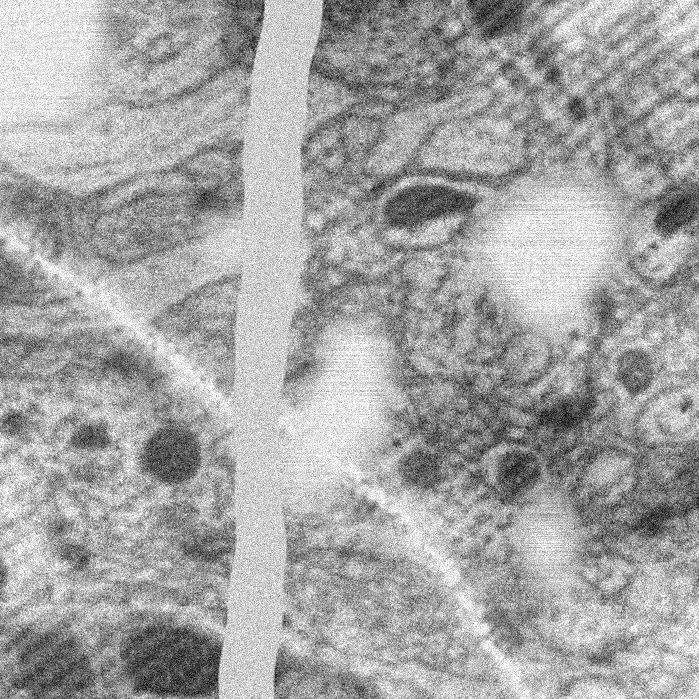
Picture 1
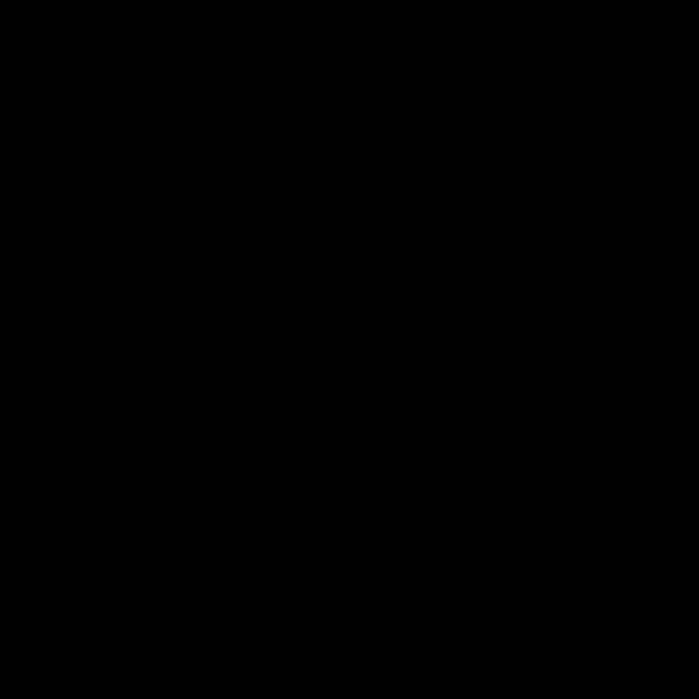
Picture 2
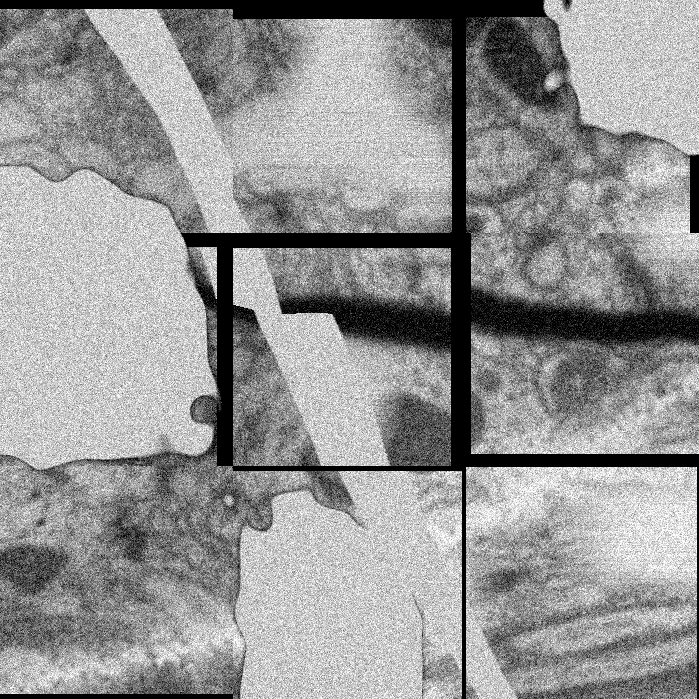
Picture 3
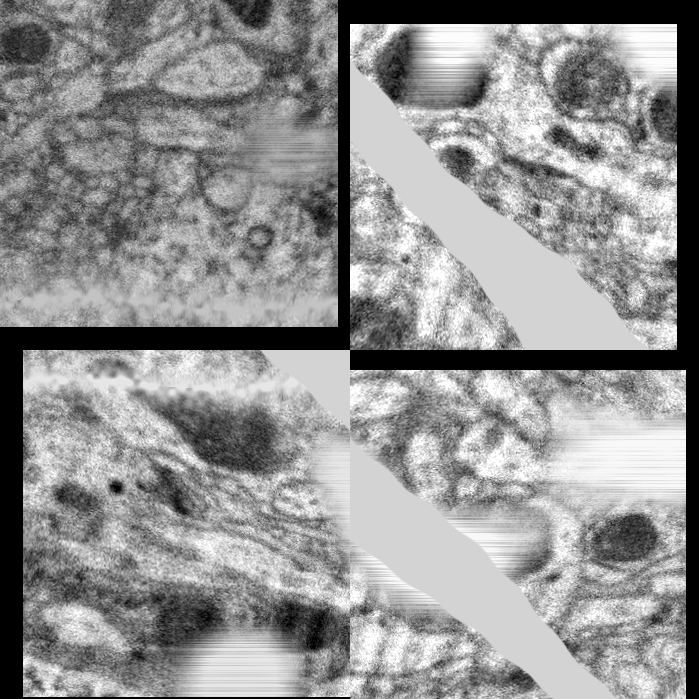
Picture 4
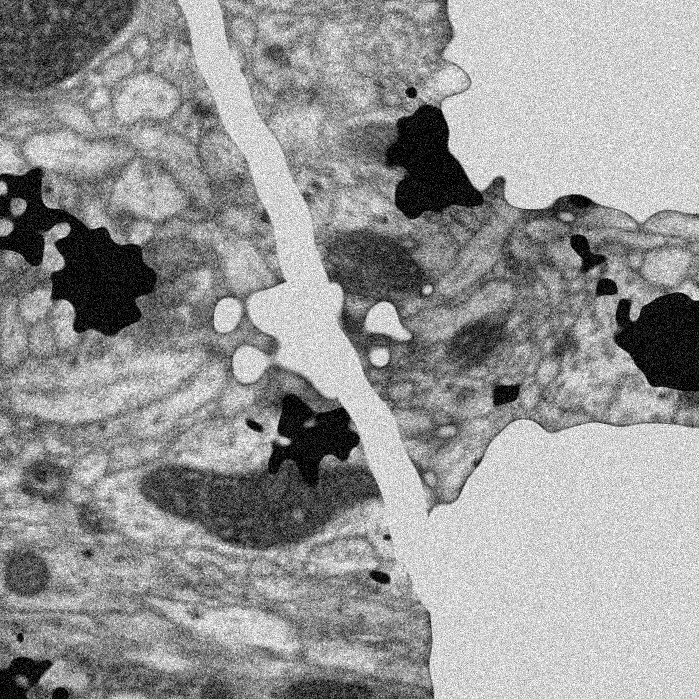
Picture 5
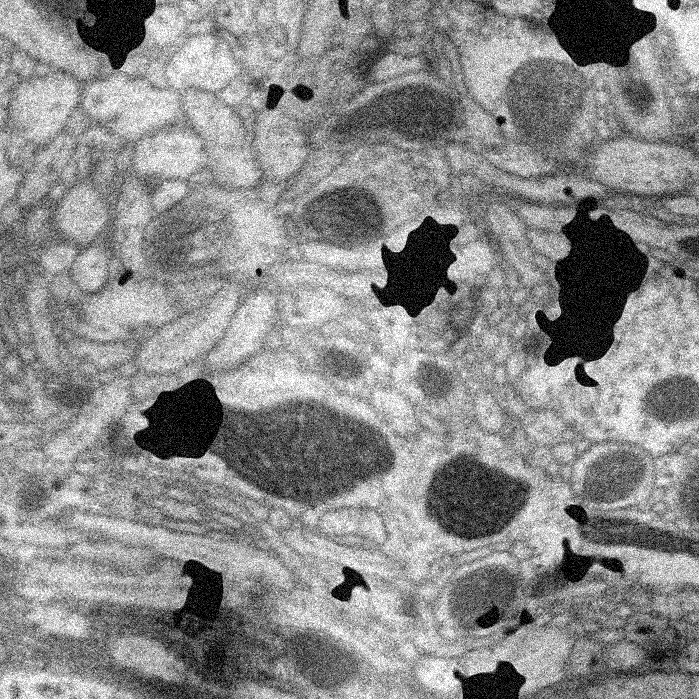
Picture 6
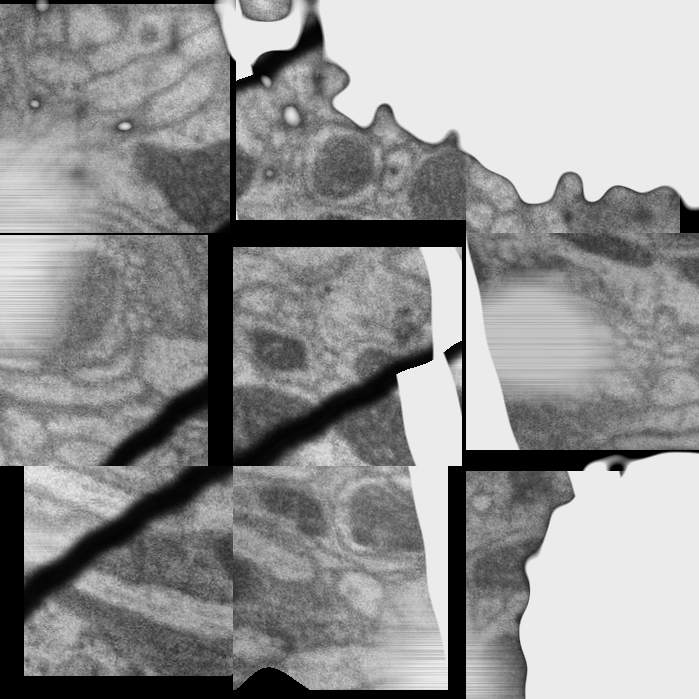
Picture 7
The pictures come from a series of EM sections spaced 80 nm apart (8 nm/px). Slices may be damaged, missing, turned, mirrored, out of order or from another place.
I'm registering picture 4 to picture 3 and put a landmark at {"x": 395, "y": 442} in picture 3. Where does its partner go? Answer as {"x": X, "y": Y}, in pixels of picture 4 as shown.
{"x": 408, "y": 73}

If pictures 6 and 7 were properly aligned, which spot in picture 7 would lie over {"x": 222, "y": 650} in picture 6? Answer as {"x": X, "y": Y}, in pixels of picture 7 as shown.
{"x": 134, "y": 557}

